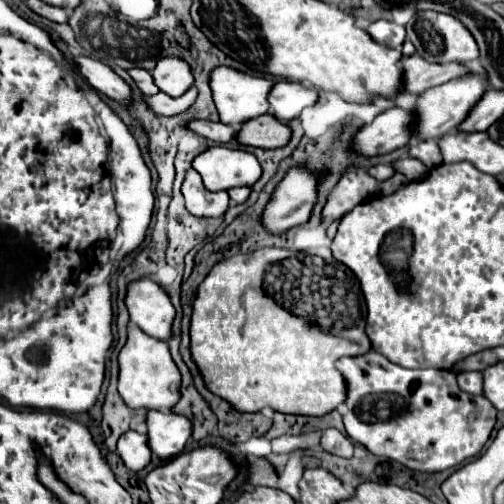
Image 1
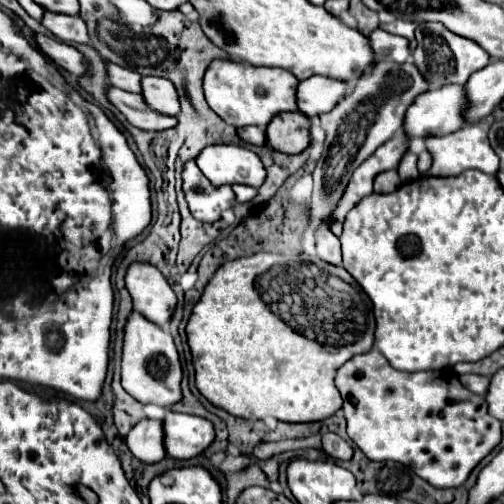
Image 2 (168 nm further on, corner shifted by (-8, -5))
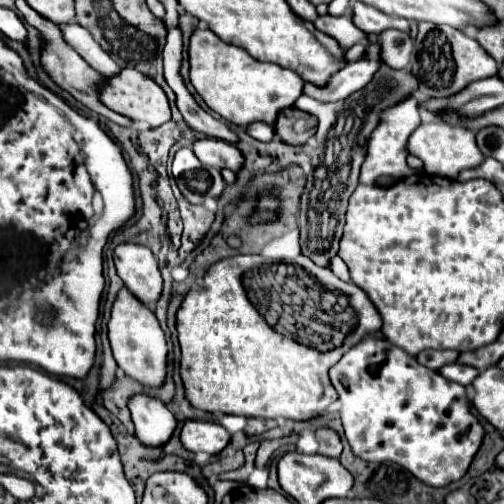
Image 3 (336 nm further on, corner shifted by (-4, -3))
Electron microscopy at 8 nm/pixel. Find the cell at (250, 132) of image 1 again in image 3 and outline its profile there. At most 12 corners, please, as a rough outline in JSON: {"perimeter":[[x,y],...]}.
{"perimeter":[[292,107],[280,111],[276,135],[304,145],[316,133],[316,117]]}

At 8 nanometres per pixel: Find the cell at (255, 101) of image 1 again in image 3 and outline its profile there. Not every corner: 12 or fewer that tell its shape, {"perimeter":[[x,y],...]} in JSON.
{"perimeter":[[198,27],[190,81],[234,125],[264,121],[302,95],[292,69]]}

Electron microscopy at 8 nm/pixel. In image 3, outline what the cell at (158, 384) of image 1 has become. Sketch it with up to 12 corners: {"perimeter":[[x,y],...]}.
{"perimeter":[[126,287],[108,321],[118,367],[164,383],[166,335]]}

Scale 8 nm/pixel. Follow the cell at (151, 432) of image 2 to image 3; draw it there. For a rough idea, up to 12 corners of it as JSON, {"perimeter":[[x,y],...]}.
{"perimeter":[[134,395],[136,437],[162,447],[176,417],[158,397]]}

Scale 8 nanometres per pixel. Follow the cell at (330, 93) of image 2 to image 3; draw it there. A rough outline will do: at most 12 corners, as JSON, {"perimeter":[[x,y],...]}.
{"perimeter":[[370,43],[360,61],[348,63],[332,81],[304,93],[338,101],[364,89],[384,65],[382,49]]}

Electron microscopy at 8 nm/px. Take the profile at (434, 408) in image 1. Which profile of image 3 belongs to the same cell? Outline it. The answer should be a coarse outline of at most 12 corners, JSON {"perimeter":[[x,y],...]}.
{"perimeter":[[390,341],[330,369],[356,457],[432,487],[484,429],[462,385]]}

